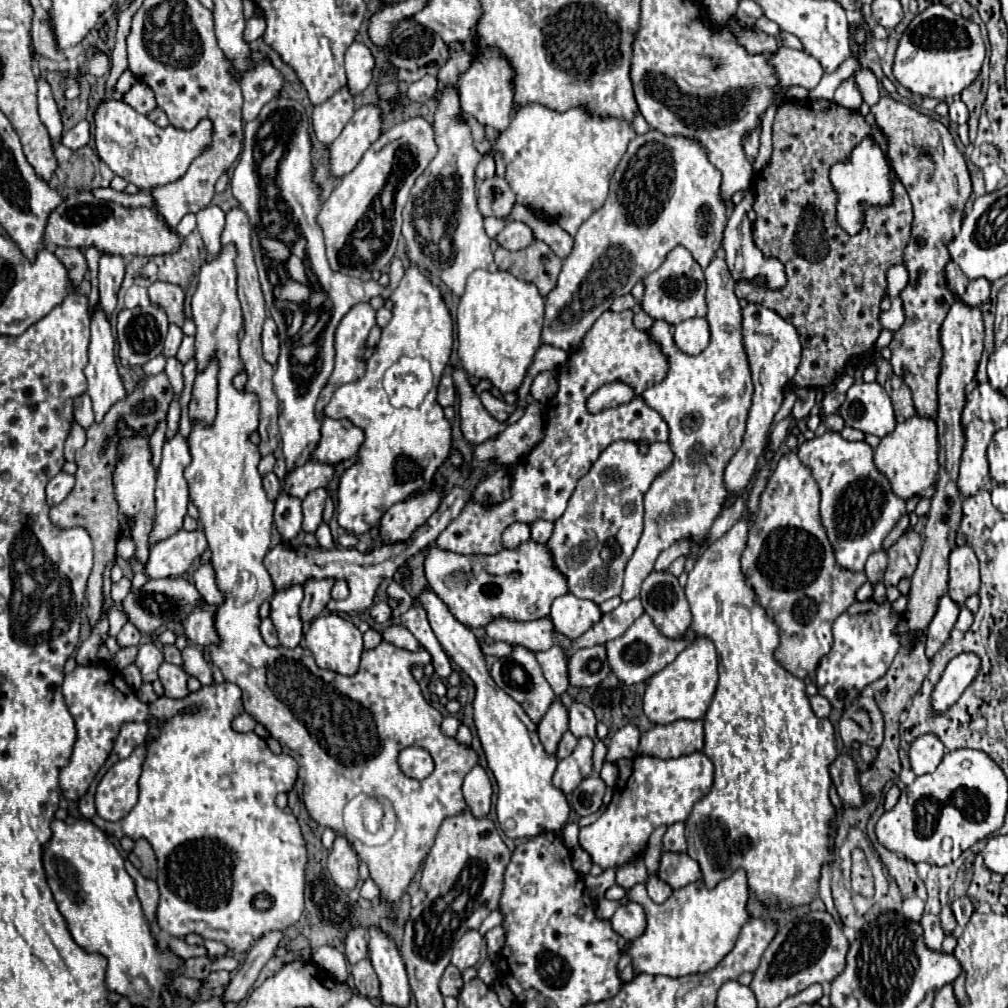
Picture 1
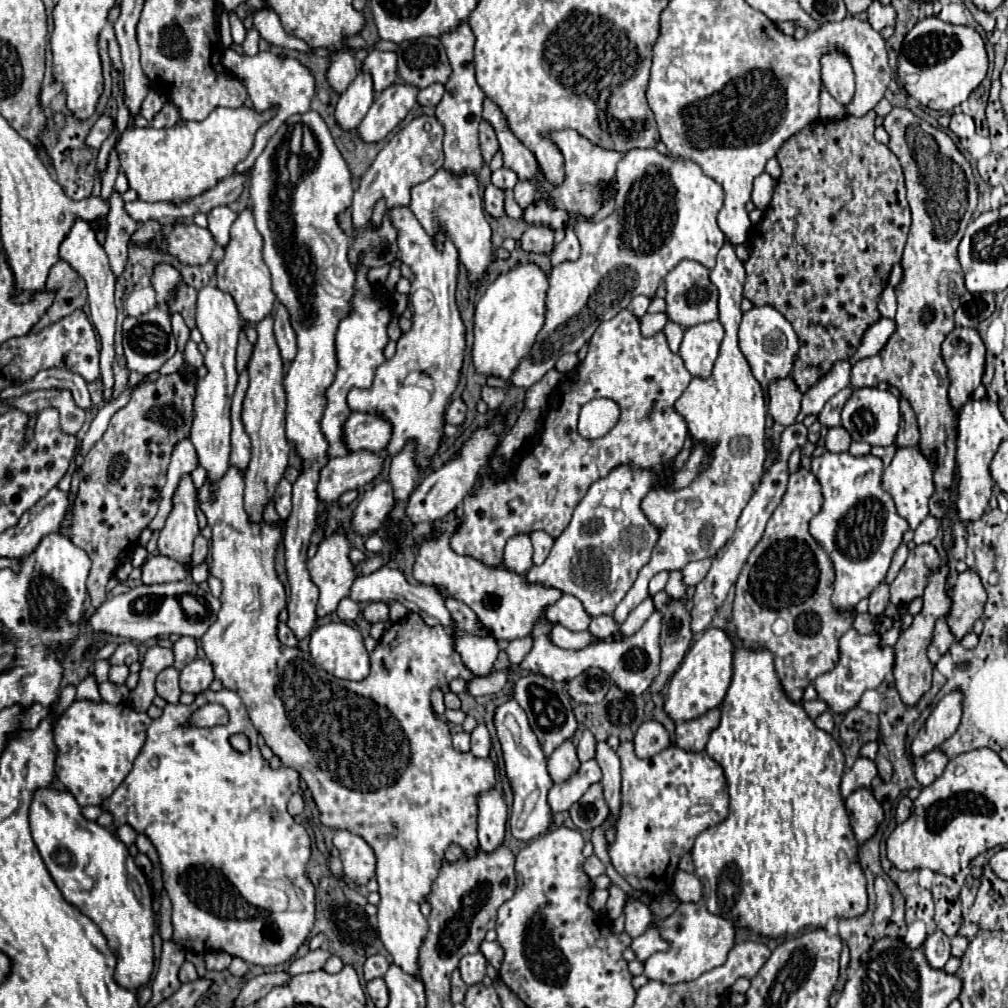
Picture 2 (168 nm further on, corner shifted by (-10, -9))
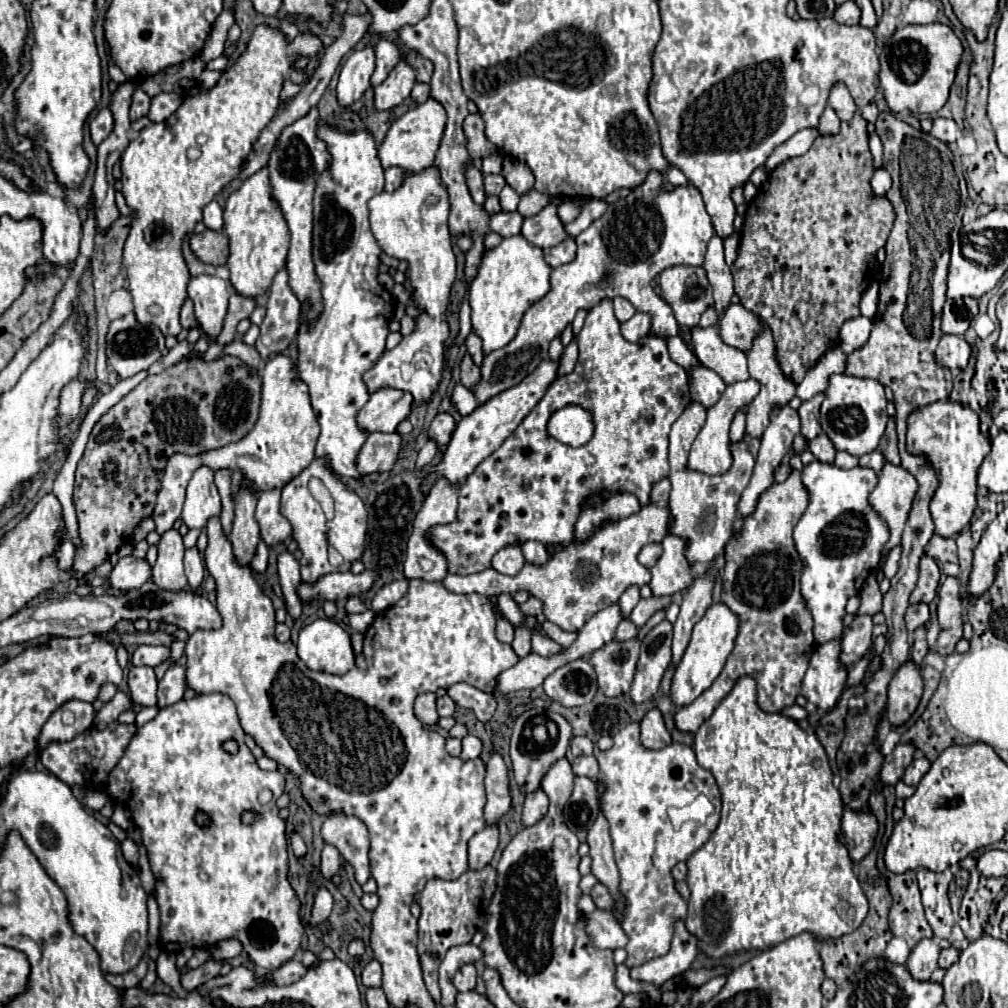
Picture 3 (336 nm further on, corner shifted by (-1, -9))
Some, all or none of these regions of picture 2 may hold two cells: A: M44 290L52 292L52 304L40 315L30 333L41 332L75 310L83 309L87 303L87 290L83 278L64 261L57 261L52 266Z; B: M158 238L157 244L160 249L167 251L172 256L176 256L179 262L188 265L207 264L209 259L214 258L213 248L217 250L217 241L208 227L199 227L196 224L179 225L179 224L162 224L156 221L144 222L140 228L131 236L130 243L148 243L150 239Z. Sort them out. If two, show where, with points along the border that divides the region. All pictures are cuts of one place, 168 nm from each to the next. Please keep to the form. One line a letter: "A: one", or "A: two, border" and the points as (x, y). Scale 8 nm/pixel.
A: one
B: one

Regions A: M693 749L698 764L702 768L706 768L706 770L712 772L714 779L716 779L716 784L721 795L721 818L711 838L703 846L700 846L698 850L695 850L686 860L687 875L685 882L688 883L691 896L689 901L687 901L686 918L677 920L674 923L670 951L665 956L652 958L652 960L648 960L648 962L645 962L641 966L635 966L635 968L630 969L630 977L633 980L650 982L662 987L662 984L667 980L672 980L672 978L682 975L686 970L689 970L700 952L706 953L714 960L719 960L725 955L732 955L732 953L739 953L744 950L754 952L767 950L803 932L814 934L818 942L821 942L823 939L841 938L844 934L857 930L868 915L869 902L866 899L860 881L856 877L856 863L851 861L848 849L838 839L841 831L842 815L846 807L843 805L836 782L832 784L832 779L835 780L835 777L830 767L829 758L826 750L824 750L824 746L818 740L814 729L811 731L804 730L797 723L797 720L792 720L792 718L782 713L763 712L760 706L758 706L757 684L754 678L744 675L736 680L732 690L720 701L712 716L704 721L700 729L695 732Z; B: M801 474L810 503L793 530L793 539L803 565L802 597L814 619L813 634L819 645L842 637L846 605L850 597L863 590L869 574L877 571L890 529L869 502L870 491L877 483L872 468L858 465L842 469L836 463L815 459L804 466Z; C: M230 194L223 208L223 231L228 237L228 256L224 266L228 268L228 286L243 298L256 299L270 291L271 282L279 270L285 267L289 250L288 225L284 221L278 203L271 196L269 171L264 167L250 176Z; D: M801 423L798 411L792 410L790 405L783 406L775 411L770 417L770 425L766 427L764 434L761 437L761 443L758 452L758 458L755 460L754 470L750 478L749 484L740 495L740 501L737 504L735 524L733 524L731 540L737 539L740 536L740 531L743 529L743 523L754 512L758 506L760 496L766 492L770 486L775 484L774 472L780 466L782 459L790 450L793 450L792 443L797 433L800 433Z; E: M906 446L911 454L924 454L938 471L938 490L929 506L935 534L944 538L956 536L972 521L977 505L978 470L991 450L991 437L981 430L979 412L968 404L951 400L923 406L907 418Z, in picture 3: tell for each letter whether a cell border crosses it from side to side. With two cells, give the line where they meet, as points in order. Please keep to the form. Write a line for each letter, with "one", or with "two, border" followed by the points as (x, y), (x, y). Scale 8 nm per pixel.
A: two, border (685, 919), (685, 927), (698, 941), (698, 948), (701, 951)
B: one
C: one
D: one
E: one

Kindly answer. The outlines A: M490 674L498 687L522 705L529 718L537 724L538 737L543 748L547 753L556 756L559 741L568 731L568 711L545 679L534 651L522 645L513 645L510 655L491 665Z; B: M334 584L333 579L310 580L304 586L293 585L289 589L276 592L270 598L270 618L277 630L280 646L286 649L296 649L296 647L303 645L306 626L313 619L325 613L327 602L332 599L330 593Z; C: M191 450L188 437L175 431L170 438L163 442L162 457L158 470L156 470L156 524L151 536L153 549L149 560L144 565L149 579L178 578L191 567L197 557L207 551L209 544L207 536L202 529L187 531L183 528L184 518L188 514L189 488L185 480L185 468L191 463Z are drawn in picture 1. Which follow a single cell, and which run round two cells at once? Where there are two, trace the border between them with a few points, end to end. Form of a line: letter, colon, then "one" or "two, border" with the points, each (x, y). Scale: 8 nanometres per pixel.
A: two, border (558, 698), (555, 698), (550, 703), (537, 723)
B: two, border (303, 586), (303, 595), (298, 613), (300, 621), (305, 626)
C: two, border (182, 528), (168, 536), (154, 544)

